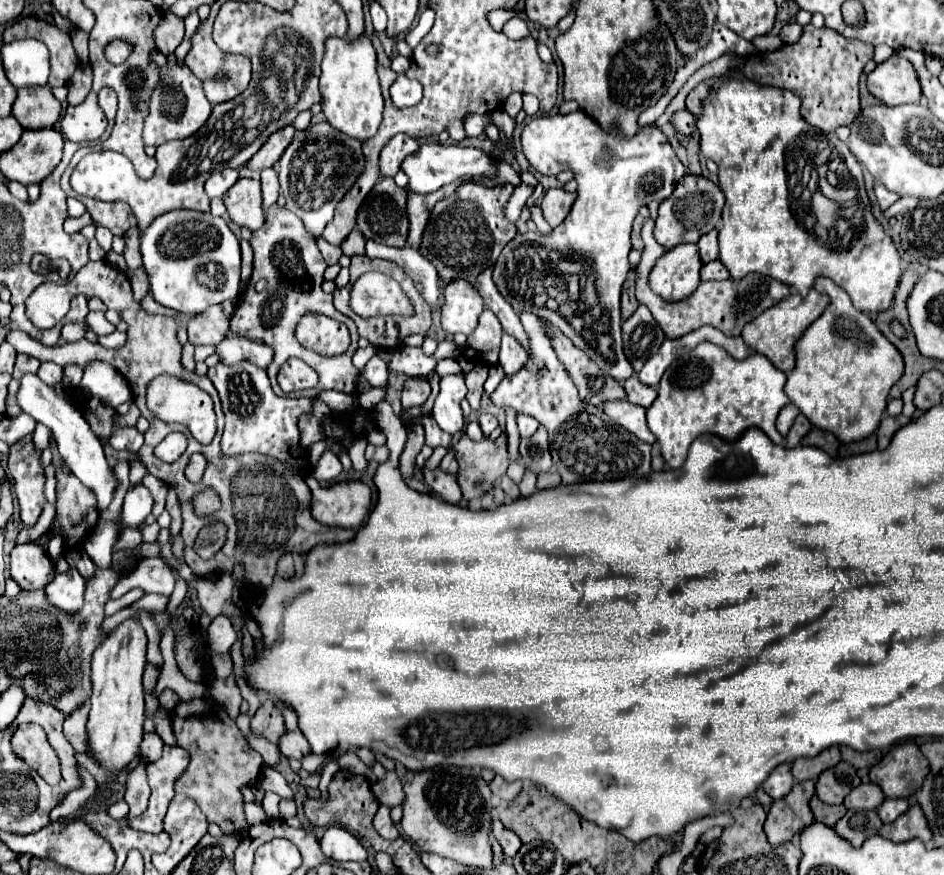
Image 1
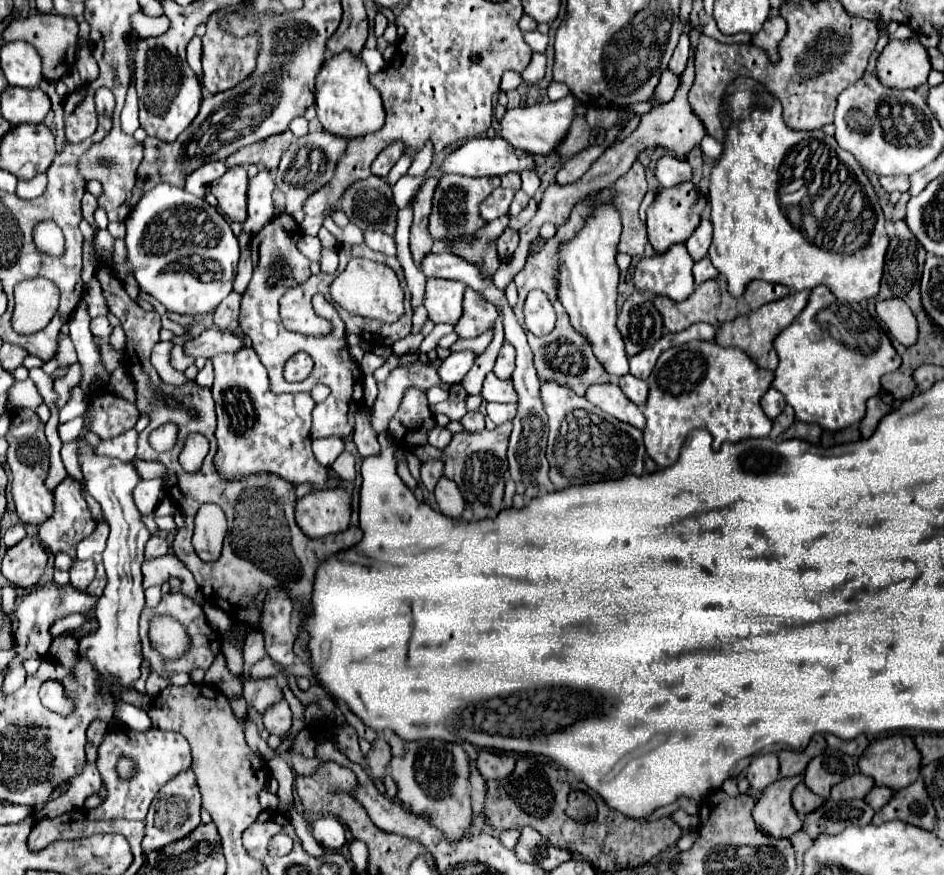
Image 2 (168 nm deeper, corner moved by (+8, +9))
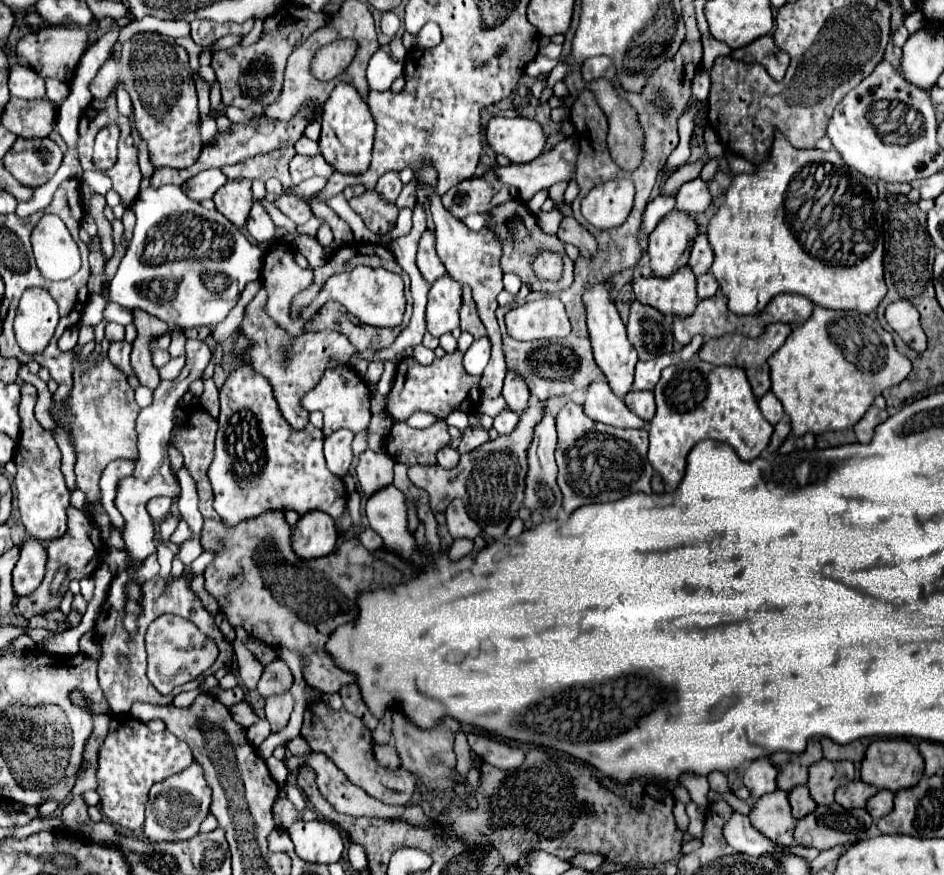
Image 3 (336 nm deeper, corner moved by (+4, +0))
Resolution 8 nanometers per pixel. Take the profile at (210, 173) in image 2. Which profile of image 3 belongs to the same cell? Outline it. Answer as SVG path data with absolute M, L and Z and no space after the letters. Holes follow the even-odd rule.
M207 169L183 183L183 191L193 201L211 199L219 187L227 183L227 177L221 173L221 169Z

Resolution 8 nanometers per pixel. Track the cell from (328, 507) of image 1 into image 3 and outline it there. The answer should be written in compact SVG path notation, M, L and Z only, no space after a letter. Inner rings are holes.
M311 511L301 515L291 527L291 545L301 559L317 559L329 555L337 541L337 523L327 513Z

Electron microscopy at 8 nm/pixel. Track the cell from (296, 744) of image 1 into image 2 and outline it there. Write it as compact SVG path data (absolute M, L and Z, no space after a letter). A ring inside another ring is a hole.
M281 700L279 704L271 706L263 714L263 724L265 724L265 730L269 734L277 734L277 736L287 734L291 730L291 710L289 710L289 704L285 700Z

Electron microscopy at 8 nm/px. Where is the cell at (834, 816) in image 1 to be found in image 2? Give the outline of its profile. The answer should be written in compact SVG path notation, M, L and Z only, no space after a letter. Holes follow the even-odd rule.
M799 784L793 790L793 808L797 810L797 814L801 818L805 818L807 814L811 814L811 810L817 810L819 806L823 806L823 798L819 798L817 794L813 794L811 790L807 790L805 784Z

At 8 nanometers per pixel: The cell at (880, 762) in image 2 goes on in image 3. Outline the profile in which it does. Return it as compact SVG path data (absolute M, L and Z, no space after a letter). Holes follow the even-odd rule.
M877 739L871 741L867 751L865 751L865 759L861 763L861 781L875 785L877 789L887 789L887 791L901 791L907 787L913 787L915 783L919 783L919 779L923 777L923 757L919 755L917 747L911 741L905 739Z

